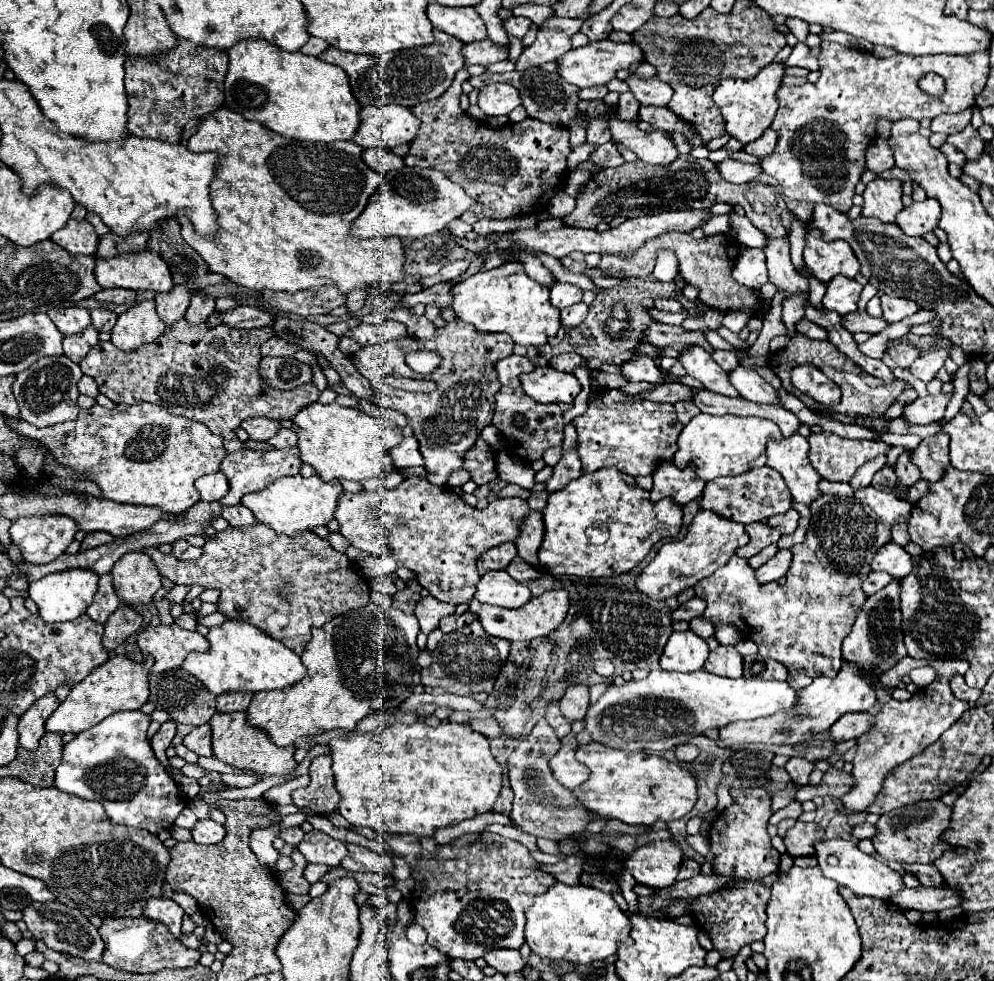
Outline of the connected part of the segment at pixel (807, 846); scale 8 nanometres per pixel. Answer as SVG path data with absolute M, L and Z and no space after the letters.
M797 821L795 827L791 827L785 835L785 845L787 853L791 857L801 857L801 855L815 855L815 843L825 839L825 829L819 827L817 823L801 823Z

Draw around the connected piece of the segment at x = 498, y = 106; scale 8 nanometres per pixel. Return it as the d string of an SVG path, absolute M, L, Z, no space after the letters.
M493 83L483 87L479 93L479 107L483 109L483 113L491 117L509 115L519 105L521 105L519 91L509 83Z

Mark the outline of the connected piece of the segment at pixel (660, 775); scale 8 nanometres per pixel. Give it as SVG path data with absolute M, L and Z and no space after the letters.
M591 741L575 753L579 763L589 767L589 779L573 789L573 795L599 817L619 819L629 825L655 825L657 821L675 821L685 817L697 801L695 777L659 755L629 753Z

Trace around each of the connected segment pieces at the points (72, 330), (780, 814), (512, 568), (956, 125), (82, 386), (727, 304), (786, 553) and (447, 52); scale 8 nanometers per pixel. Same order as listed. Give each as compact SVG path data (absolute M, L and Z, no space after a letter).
M69 307L69 309L51 309L49 311L51 321L63 335L75 335L81 333L85 327L91 325L91 317L87 309L81 307Z
M791 801L787 807L783 807L781 811L777 811L777 813L773 813L773 815L771 815L771 823L773 823L773 825L777 825L779 821L783 821L783 819L787 819L787 817L797 819L801 813L803 813L801 803L799 803L799 801Z
M515 557L515 559L509 563L507 573L509 573L515 581L521 581L521 583L531 581L531 579L539 579L539 577L543 575L543 571L539 571L539 569L531 567L531 565L529 565L529 563L525 563L521 557Z
M973 107L965 109L961 113L955 113L955 115L939 115L931 123L931 131L933 133L947 133L947 135L949 133L957 133L965 125L971 123L971 113L973 113Z
M83 377L83 379L79 381L79 393L87 395L87 397L97 397L97 395L99 395L97 383L93 383L93 379L89 379L89 377Z
M669 231L665 235L659 235L657 239L649 239L649 243L645 243L645 247L641 251L637 251L637 255L633 259L629 259L629 261L613 259L611 255L603 255L599 267L609 271L613 277L631 277L631 275L645 277L645 275L653 273L657 253L661 249L671 249L677 255L677 259L679 259L679 275L685 279L687 285L693 285L695 289L699 289L699 301L705 303L709 309L717 309L717 311L723 311L723 313L743 311L749 317L769 313L771 303L763 301L763 295L761 295L759 289L749 289L745 285L739 285L731 277L733 267L737 263L737 255L739 255L739 245L735 241L731 241L729 235L693 239L689 233Z
M779 549L773 559L769 559L765 565L761 565L757 569L759 583L771 583L771 581L777 581L777 579L785 577L785 573L791 567L791 557L793 555L791 555L789 549Z
M435 29L433 33L435 33L435 43L419 49L407 49L385 55L355 55L329 47L319 55L319 59L341 67L349 75L351 91L361 107L385 105L385 103L415 107L417 103L441 97L445 89L451 85L455 73L465 65L465 59L461 55L463 43L443 31Z

